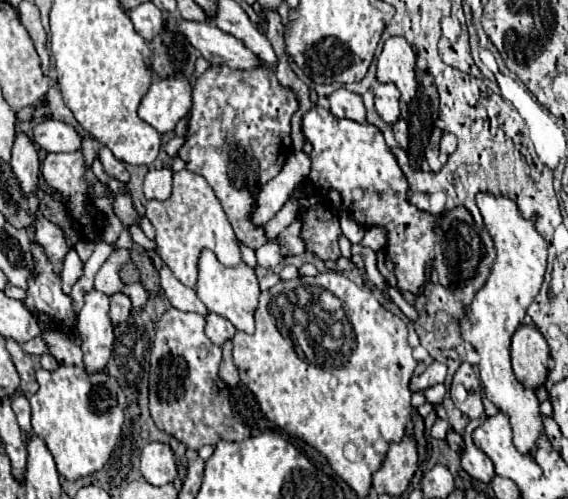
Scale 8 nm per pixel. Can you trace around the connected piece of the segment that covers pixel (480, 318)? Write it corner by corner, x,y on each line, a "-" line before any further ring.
481,191
479,195
475,195
475,203
483,215
485,229
495,243
497,257
487,283
475,293
473,301
467,305
467,313
463,315
463,319
459,319
459,329
463,339
471,343
481,357
479,377
487,399
491,399
503,413
509,415
515,447
521,453
531,453
537,449
535,441
543,431
539,399
535,397
533,389
523,387
517,381
511,369
509,343
511,335
523,321
527,307
543,285
543,275
547,269
547,241
535,229
533,221
523,219
517,203
507,195
493,195
489,191

